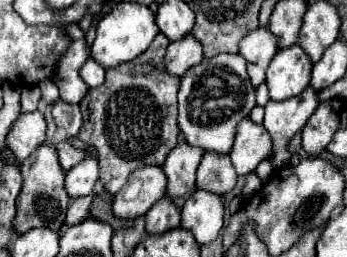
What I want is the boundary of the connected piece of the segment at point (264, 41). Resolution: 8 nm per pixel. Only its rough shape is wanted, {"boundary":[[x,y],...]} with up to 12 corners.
{"boundary":[[259,27],[243,37],[251,83],[259,87],[277,39]]}

